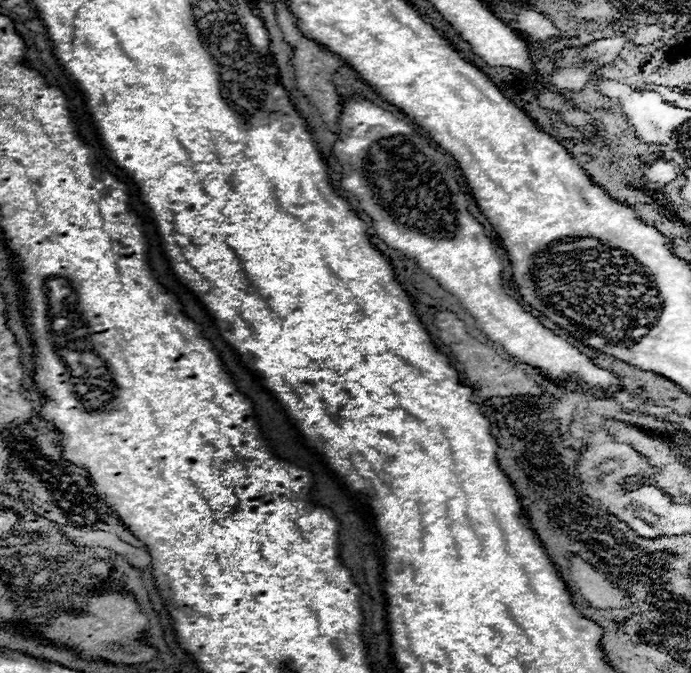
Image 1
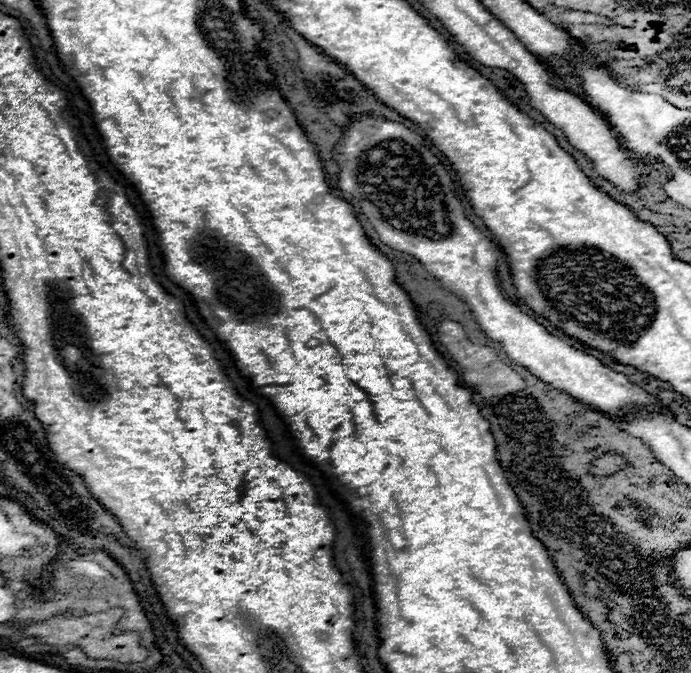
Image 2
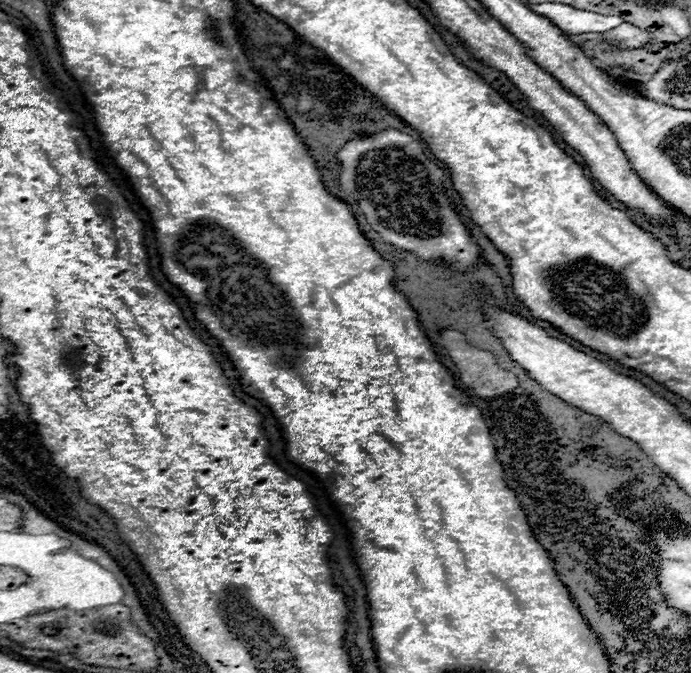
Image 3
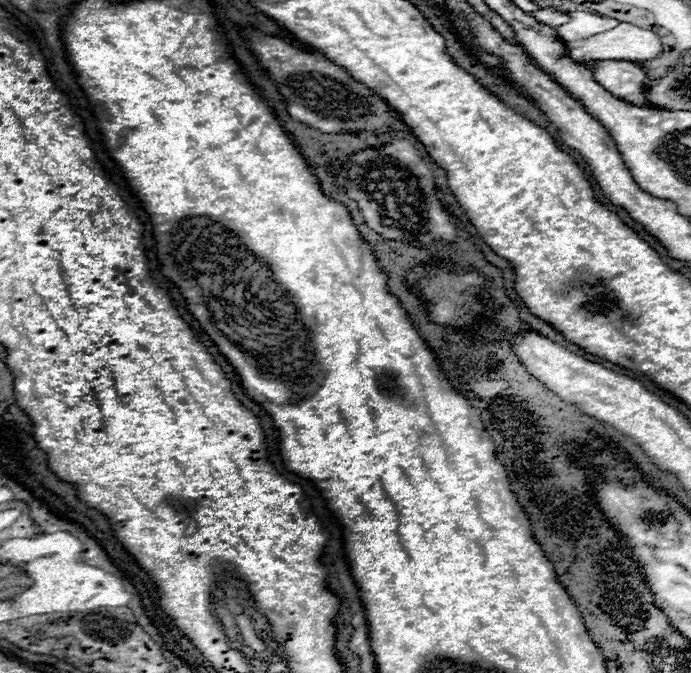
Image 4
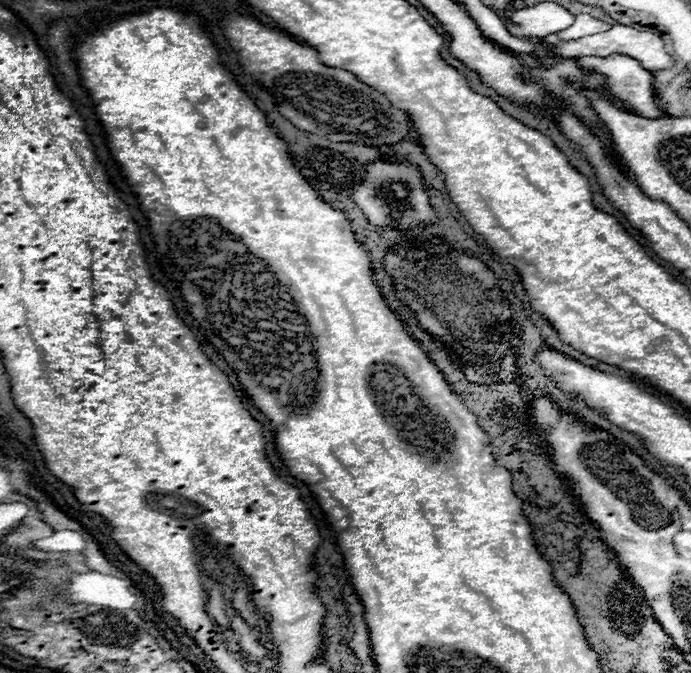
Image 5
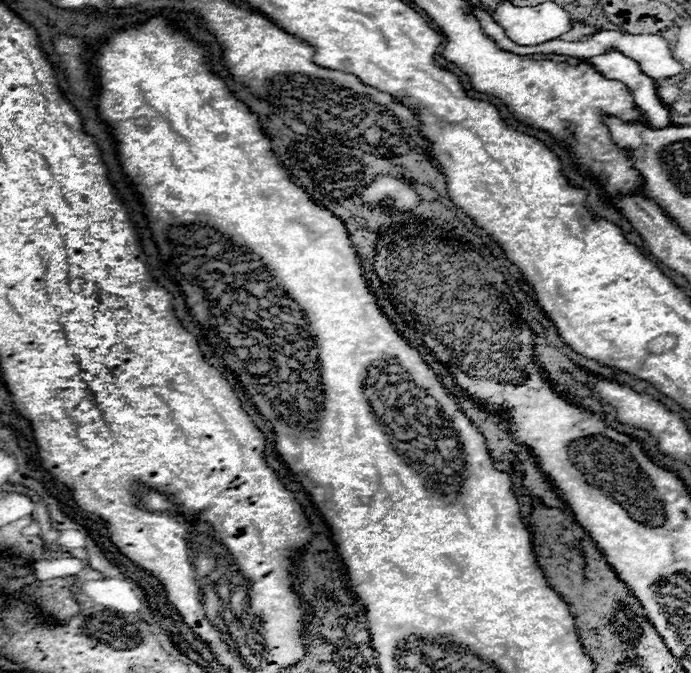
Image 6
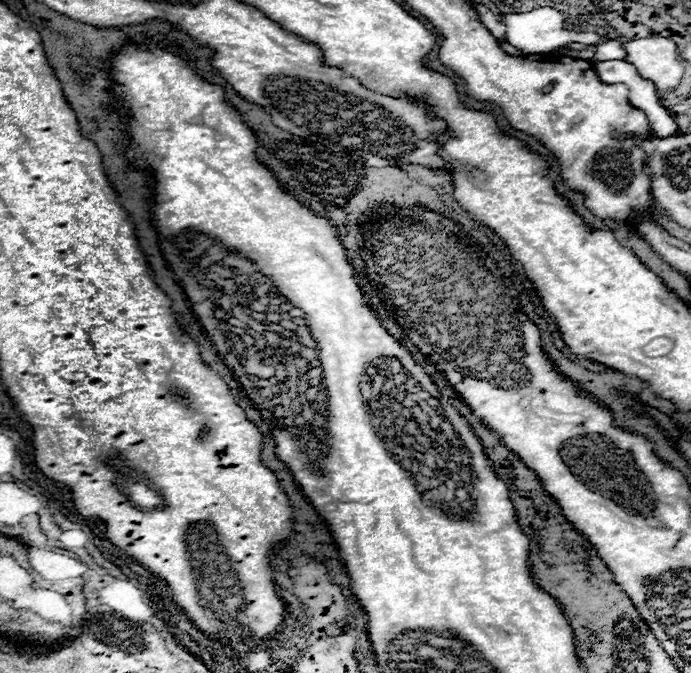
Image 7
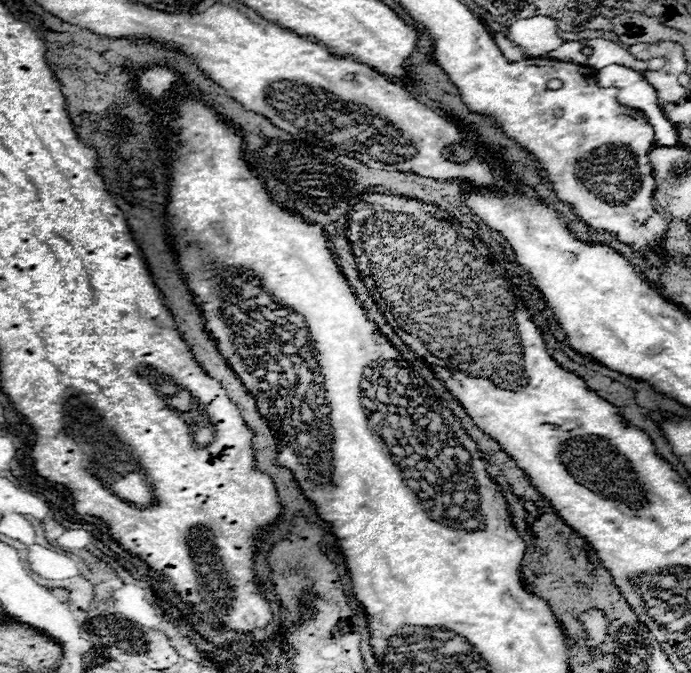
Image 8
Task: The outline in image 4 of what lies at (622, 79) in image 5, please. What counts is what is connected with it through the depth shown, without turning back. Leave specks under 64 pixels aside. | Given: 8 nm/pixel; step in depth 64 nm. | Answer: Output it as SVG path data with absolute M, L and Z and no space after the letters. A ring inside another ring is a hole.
M594 60L590 62L596 80L616 92L616 96L624 96L624 100L632 100L632 104L646 104L644 92L644 70L640 70L634 62L628 60Z

